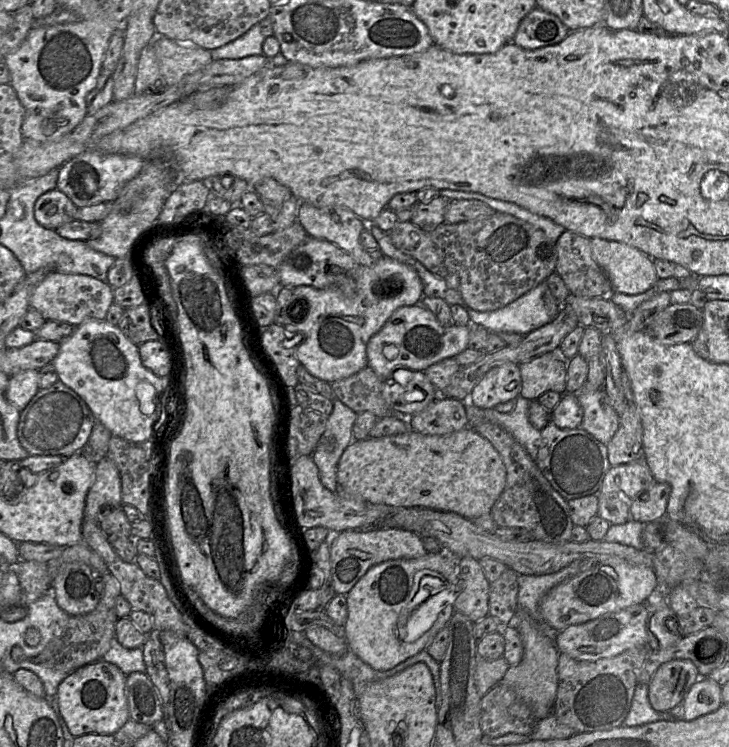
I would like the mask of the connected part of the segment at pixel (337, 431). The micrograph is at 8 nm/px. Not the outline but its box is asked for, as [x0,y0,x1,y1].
[311,398,357,491]

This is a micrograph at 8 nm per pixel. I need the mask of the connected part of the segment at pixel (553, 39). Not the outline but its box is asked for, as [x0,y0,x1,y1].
[511,7,569,50]

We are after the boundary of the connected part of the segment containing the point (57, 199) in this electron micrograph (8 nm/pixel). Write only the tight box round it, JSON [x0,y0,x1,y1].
[34,189,78,230]

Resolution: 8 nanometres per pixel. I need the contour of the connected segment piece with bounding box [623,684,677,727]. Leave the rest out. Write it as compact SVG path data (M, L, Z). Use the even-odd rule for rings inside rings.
M637 684L630 710L623 722L624 726L634 727L656 721L677 720L668 712L659 712L652 708L648 698L648 685Z

